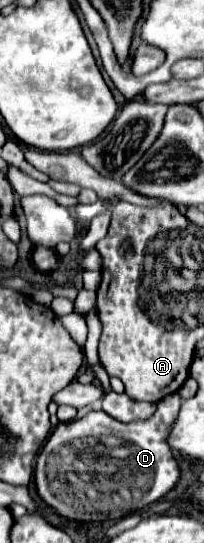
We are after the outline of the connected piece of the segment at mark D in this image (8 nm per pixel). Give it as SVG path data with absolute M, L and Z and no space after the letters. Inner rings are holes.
M173 392L173 394L167 394L157 404L157 412L147 420L135 420L135 422L123 424L107 416L105 412L95 410L95 412L89 412L85 418L59 424L59 428L51 432L41 454L37 456L37 464L35 464L37 496L55 514L59 514L65 520L75 520L75 522L119 520L127 514L133 514L135 510L141 510L157 502L179 480L179 468L167 444L167 436L169 436L173 420L179 414L179 406L181 406L181 396Z

